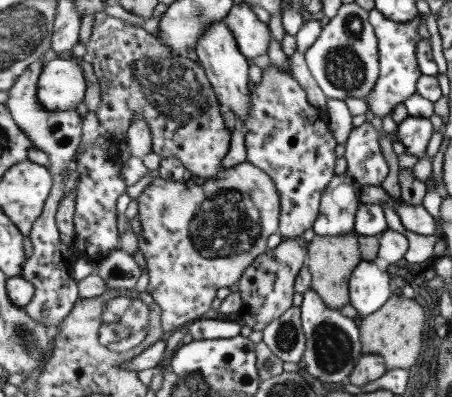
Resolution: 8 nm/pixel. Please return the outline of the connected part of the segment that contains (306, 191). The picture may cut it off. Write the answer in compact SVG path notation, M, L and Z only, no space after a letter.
M269 62L265 69L261 69L260 82L255 84L254 88L255 91L252 92L254 110L245 127L246 160L267 174L277 190L279 202L277 233L281 237L295 239L315 222L321 192L334 176L334 147L337 142L330 131L326 134L326 126L314 126L314 122L318 120L319 110L306 102L304 90L296 84L296 80L290 74L290 66L283 71Z

